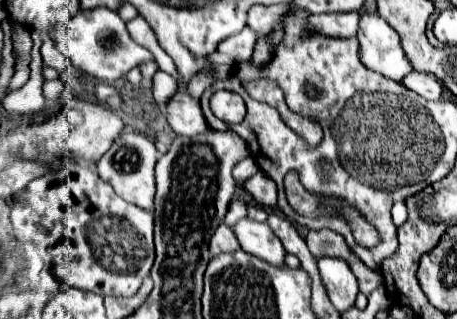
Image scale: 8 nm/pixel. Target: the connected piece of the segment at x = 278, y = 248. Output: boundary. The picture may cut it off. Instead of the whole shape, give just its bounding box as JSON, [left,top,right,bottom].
[233,217,285,265]

